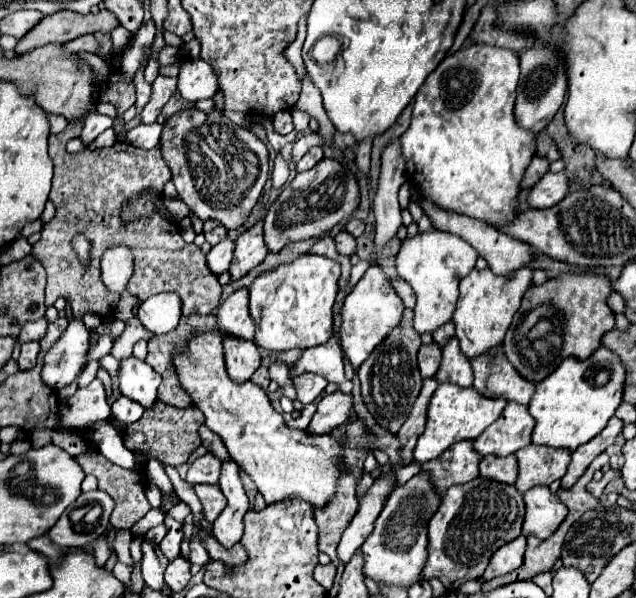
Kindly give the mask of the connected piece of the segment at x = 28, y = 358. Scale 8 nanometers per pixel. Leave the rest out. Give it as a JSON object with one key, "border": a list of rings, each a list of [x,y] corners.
{"border":[[[26,342],[22,344],[22,352],[18,358],[18,370],[30,370],[36,364],[36,356],[40,352],[40,344],[38,342]]]}

